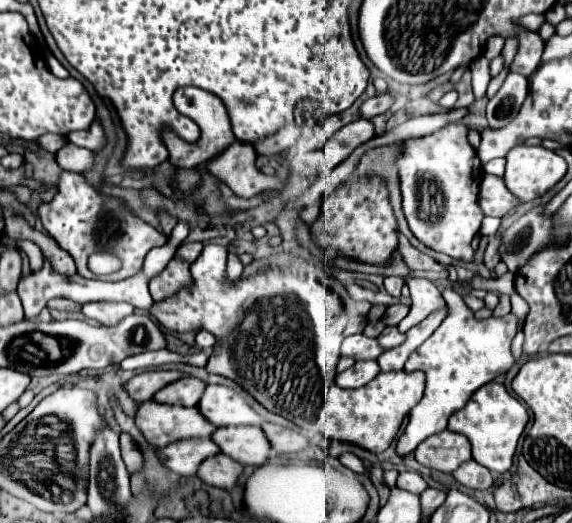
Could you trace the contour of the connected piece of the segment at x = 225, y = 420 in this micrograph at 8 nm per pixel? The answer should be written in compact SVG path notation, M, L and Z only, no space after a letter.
M207 385L197 407L203 413L203 417L217 427L265 423L265 419L259 413L255 413L235 389L227 385Z

